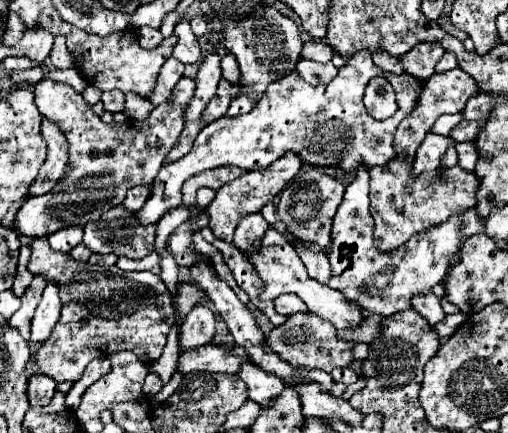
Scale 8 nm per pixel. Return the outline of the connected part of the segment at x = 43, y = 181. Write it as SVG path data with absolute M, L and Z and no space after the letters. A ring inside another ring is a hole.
M43 118L41 134L47 142L47 160L29 188L29 196L47 194L53 190L65 178L67 170L67 138L63 138L63 130L59 130L55 122L49 122L49 118Z

